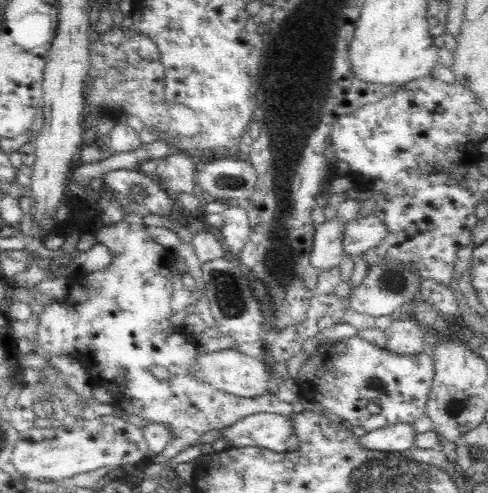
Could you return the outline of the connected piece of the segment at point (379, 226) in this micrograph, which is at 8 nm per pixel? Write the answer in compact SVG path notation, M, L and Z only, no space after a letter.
M376 215L356 218L344 226L342 234L344 253L351 256L364 255L371 248L378 246L386 234L388 234L386 223L376 218Z

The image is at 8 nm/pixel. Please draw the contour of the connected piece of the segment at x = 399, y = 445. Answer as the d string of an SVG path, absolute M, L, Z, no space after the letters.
M398 423L367 432L360 439L362 447L368 450L399 452L404 454L412 448L417 430L415 424Z

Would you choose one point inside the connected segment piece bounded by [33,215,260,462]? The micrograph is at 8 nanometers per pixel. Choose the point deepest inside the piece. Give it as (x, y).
(117, 322)

